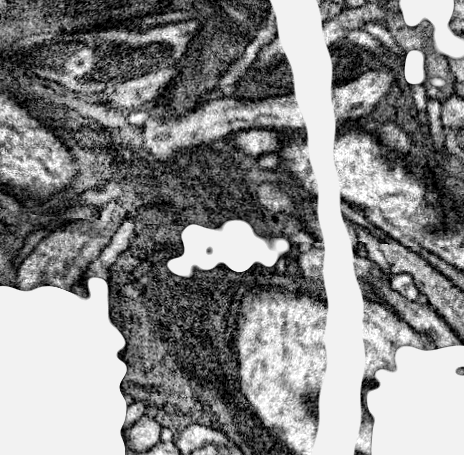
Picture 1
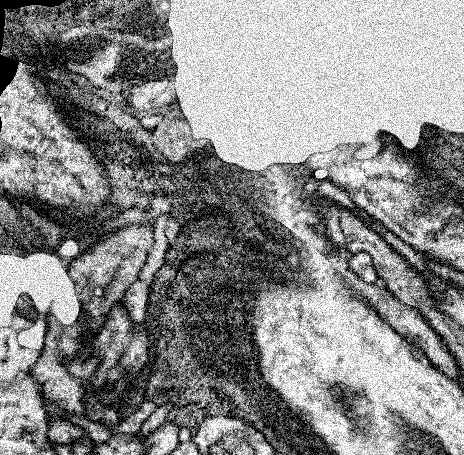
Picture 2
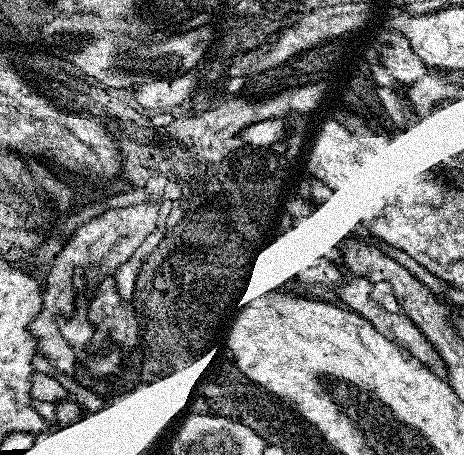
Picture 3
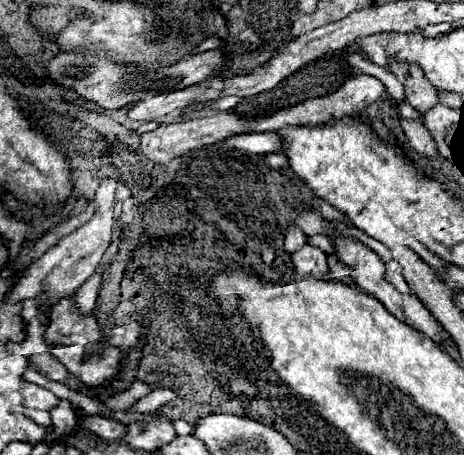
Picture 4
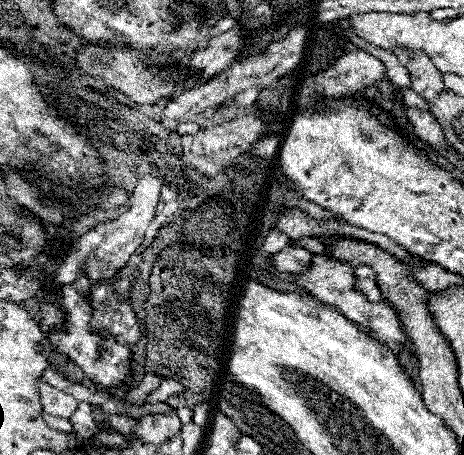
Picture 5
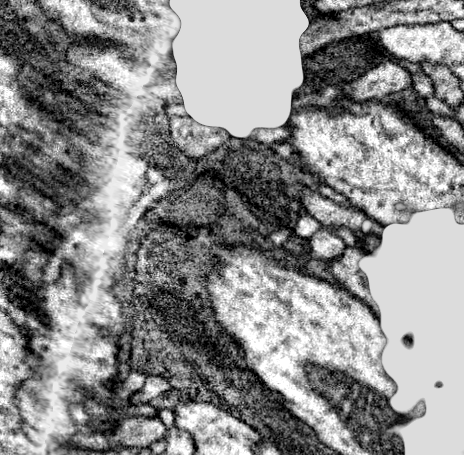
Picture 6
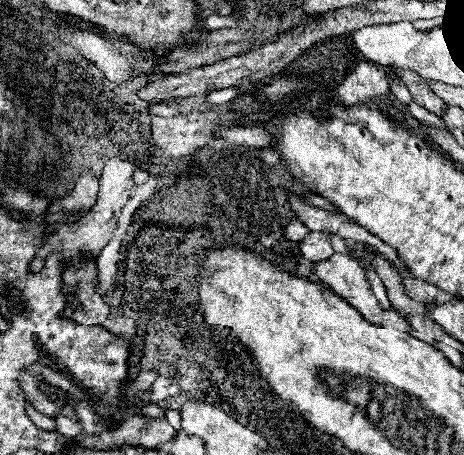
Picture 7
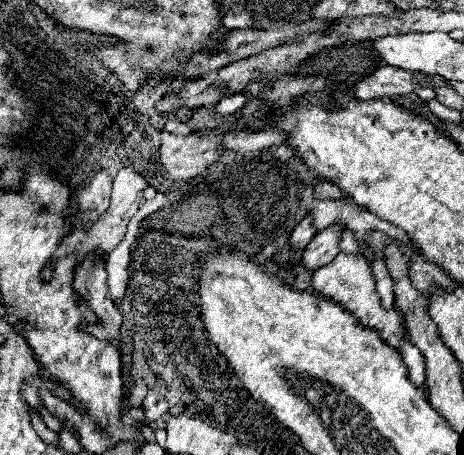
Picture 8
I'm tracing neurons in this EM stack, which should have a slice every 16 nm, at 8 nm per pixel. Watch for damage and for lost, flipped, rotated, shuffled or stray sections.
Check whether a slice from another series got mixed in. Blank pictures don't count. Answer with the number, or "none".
none

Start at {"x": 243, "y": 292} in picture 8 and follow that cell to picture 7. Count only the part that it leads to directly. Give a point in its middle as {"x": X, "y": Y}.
{"x": 401, "y": 395}

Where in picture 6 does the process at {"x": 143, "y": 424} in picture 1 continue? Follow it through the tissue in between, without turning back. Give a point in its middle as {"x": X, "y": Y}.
{"x": 131, "y": 431}

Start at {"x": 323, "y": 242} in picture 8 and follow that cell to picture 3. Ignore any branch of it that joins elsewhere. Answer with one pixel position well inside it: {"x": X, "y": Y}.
{"x": 313, "y": 271}

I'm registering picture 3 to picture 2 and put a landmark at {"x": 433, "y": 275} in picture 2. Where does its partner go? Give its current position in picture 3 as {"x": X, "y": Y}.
{"x": 458, "y": 304}

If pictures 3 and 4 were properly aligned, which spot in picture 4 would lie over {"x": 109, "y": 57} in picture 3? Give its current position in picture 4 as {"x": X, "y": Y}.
{"x": 111, "y": 82}

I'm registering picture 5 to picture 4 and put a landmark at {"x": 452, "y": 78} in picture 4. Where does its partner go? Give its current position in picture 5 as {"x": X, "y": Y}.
{"x": 459, "y": 63}

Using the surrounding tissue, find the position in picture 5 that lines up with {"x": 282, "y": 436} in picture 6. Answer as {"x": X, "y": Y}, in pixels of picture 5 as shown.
{"x": 261, "y": 428}

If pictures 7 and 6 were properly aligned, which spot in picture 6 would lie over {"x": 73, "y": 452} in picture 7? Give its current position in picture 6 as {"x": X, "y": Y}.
{"x": 67, "y": 452}

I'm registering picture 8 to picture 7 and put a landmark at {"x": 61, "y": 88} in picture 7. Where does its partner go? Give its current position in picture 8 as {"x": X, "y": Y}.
{"x": 79, "y": 95}

